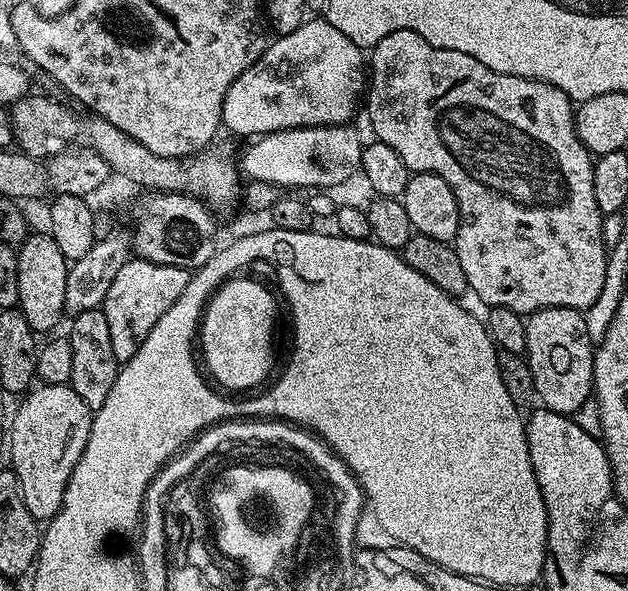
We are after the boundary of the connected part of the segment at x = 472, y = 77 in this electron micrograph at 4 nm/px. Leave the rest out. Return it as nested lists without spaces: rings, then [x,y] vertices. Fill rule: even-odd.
[[[409,29],[394,31],[386,35],[386,39],[371,46],[370,80],[366,89],[368,121],[372,124],[371,136],[386,143],[386,147],[394,147],[394,151],[398,151],[398,159],[402,159],[402,163],[406,163],[412,173],[433,173],[450,183],[450,191],[454,191],[454,199],[458,199],[460,208],[460,226],[454,248],[458,260],[462,262],[468,289],[476,292],[478,300],[485,301],[485,306],[506,307],[521,315],[536,313],[540,309],[583,311],[596,302],[606,283],[610,250],[603,243],[605,214],[600,212],[598,203],[594,200],[594,157],[576,134],[576,114],[571,97],[545,81],[490,71],[490,67],[486,67],[486,63],[478,63],[474,55],[462,55],[462,51],[446,51],[442,47],[434,47],[426,43],[422,35]]]

